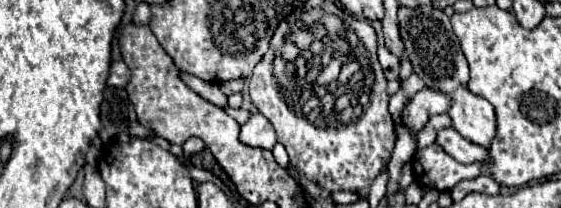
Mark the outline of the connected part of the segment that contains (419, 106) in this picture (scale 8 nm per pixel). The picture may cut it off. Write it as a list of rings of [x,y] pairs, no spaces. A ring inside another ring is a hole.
[[[423,89],[401,109],[395,125],[403,125],[403,117],[407,117],[407,125],[411,125],[411,131],[419,133],[433,115],[445,111],[447,111],[447,95],[435,93],[431,89]]]

